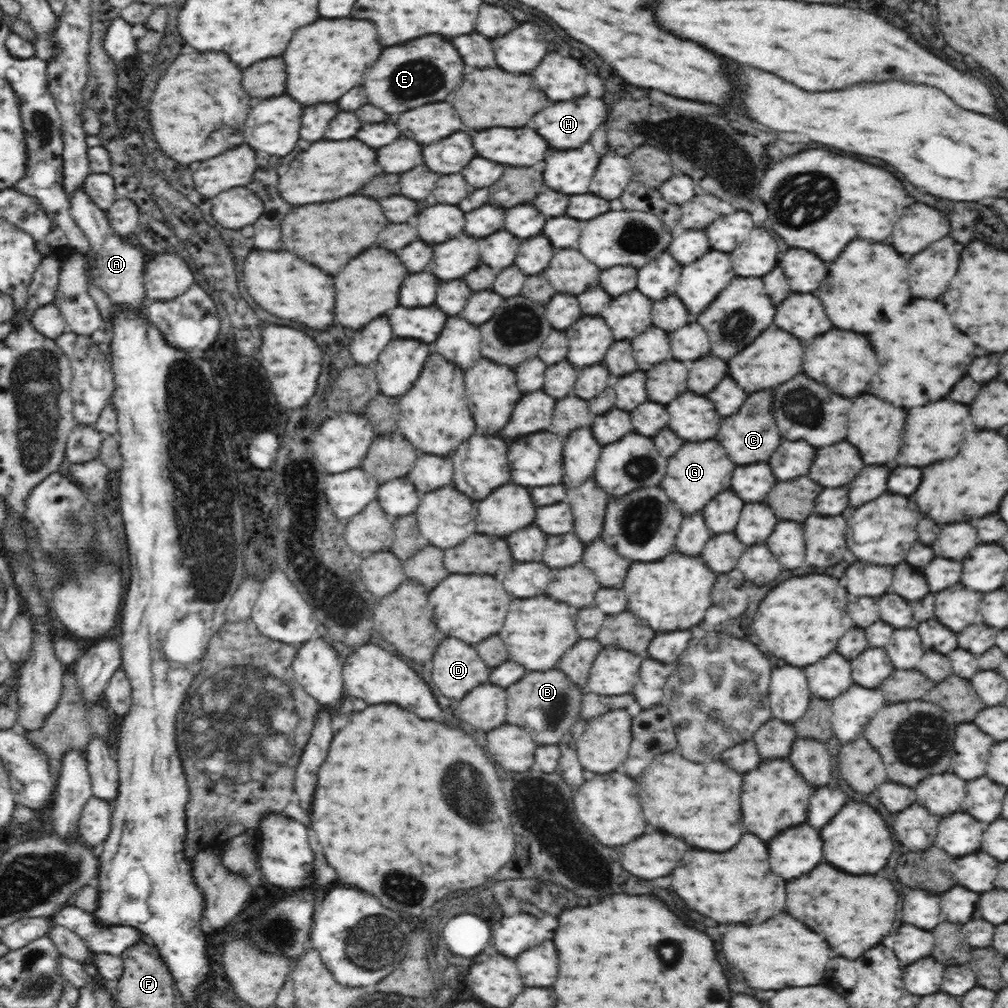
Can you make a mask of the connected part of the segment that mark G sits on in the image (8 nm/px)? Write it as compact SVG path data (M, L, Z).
M716 440L690 442L682 446L670 460L668 472L662 480L662 488L670 500L674 500L684 514L702 510L718 492L730 488L730 478L734 472L734 462L728 458L724 448Z

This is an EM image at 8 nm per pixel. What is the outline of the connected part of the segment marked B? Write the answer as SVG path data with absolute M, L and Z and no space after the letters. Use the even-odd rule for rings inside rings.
M560 670L528 672L522 680L508 686L506 692L508 692L508 722L516 726L524 726L524 724L530 726L528 730L537 745L558 744L560 738L574 726L574 722L580 720L582 692ZM530 722L536 722L536 724L530 724Z

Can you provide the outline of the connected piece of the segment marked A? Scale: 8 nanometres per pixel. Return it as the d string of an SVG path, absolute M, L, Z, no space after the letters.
M82 186L77 188L71 196L71 216L84 235L90 241L90 250L96 255L94 270L96 272L97 285L109 296L113 305L131 310L143 310L148 305L148 298L144 290L143 272L146 258L144 250L138 246L132 246L132 239L122 238L112 230L107 220L106 212L100 209Z

